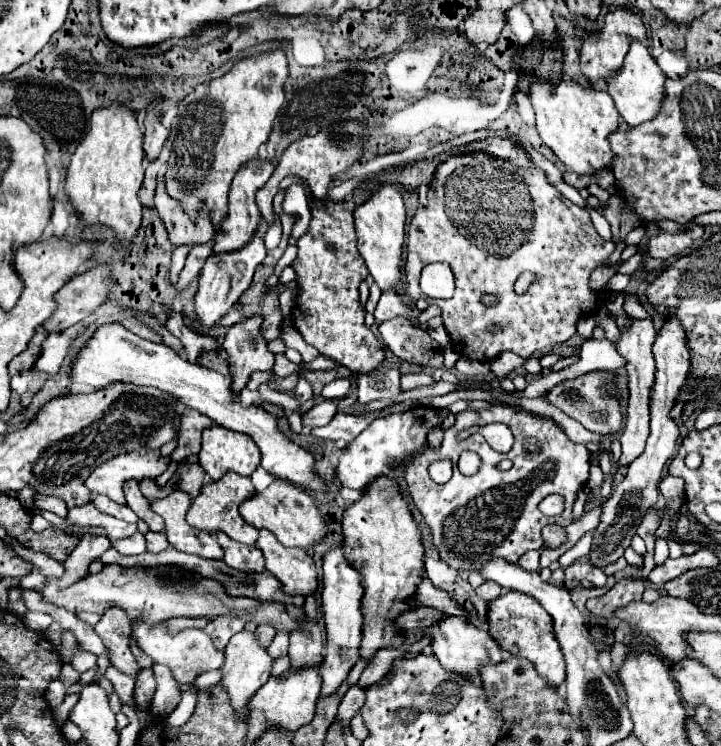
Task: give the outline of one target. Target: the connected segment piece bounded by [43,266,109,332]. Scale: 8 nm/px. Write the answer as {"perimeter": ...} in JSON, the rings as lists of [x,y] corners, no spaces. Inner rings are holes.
{"perimeter":[[[97,266],[81,276],[69,280],[57,294],[55,294],[55,314],[43,322],[47,332],[63,332],[73,324],[87,318],[97,306],[105,302],[109,290],[109,270],[107,266]]]}

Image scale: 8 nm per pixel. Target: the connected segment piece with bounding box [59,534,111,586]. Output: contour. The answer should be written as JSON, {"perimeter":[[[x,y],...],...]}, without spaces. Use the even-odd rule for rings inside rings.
{"perimeter":[[[81,536],[77,548],[63,562],[65,574],[59,578],[59,586],[71,586],[71,582],[79,582],[83,574],[89,574],[89,564],[97,560],[109,546],[111,544],[105,536]]]}

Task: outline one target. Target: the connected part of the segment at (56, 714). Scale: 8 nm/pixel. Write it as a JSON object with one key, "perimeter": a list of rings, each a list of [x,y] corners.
{"perimeter":[[[74,693],[65,697],[64,701],[53,708],[53,719],[57,726],[62,727],[63,724],[68,720],[69,712],[78,702],[79,693]]]}

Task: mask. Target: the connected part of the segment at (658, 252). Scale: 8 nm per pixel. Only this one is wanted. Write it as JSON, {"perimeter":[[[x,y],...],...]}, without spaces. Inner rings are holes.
{"perimeter":[[[659,232],[657,236],[647,240],[647,254],[651,258],[667,260],[667,258],[673,258],[677,254],[683,254],[685,250],[691,248],[691,244],[693,244],[691,232],[683,232],[683,234]]]}

